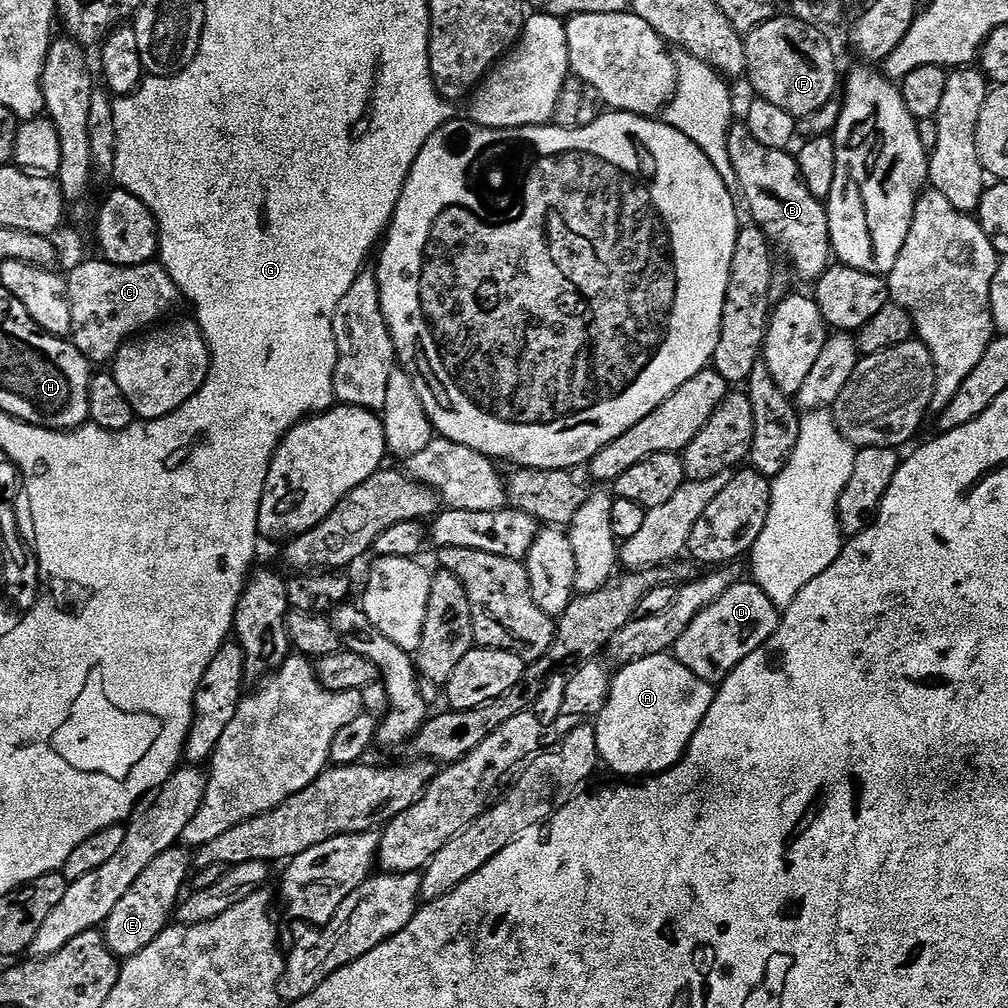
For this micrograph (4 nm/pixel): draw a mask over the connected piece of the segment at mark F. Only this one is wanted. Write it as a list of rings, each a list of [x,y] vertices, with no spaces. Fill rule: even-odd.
[[[777,14],[772,19],[762,22],[762,26],[758,26],[753,32],[747,33],[744,36],[744,53],[746,54],[746,80],[752,83],[752,88],[756,91],[755,95],[761,100],[766,102],[774,102],[774,106],[780,107],[782,110],[786,110],[786,114],[797,118],[807,118],[813,116],[818,110],[822,110],[822,106],[833,103],[835,94],[838,92],[838,84],[836,88],[836,52],[832,49],[832,44],[828,41],[829,33],[813,26],[813,24],[807,24],[801,20],[796,19],[791,14]]]

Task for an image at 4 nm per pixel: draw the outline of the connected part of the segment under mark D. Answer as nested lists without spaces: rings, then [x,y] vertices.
[[[737,582],[718,598],[690,626],[686,626],[682,638],[678,638],[674,655],[698,678],[708,684],[719,685],[731,674],[740,663],[754,650],[758,650],[778,630],[781,609],[774,606],[774,602],[760,589],[755,582]]]

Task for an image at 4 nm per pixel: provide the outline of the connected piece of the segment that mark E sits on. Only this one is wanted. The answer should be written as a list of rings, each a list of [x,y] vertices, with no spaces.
[[[177,846],[158,854],[158,858],[154,858],[154,862],[150,862],[150,866],[142,870],[138,882],[134,882],[134,886],[126,890],[118,906],[110,910],[107,920],[102,925],[103,934],[107,937],[108,945],[117,958],[137,956],[142,950],[146,950],[146,946],[150,946],[150,942],[154,942],[154,938],[158,938],[163,928],[169,927],[185,891],[184,883],[187,880],[189,883],[190,880],[188,867],[191,869],[193,864],[194,860],[189,849]]]

